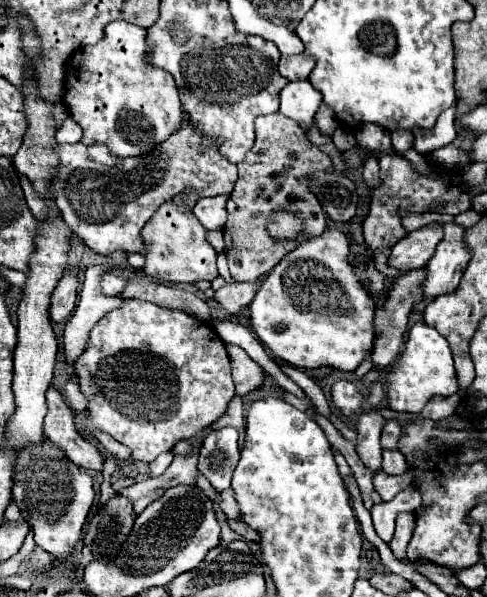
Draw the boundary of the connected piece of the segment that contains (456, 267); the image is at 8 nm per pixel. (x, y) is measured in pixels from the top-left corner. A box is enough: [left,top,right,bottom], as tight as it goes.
[425,222,471,298]

